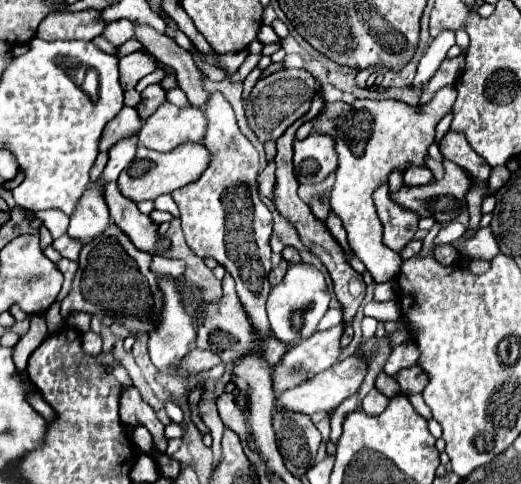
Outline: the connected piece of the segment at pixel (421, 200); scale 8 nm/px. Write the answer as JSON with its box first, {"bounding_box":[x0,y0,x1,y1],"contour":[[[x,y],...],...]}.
{"bounding_box":[390,160,474,222],"contour":[[[446,160],[446,176],[442,180],[418,188],[402,186],[400,192],[390,198],[408,210],[414,210],[422,218],[432,216],[438,222],[452,222],[460,214],[460,202],[462,210],[466,210],[466,194],[472,186],[474,182],[468,172]]]}

